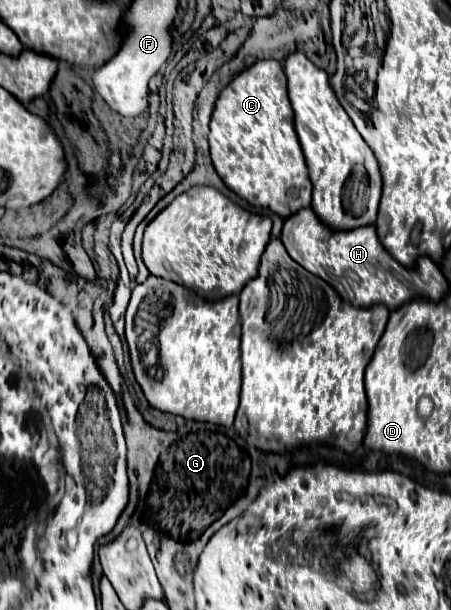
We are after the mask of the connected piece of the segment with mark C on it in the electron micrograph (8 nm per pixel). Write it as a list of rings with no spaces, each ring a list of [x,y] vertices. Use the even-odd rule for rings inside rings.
[[[255,62],[221,92],[211,118],[209,152],[225,186],[251,206],[269,208],[281,218],[311,206],[309,170],[293,124],[287,78],[279,62]]]

